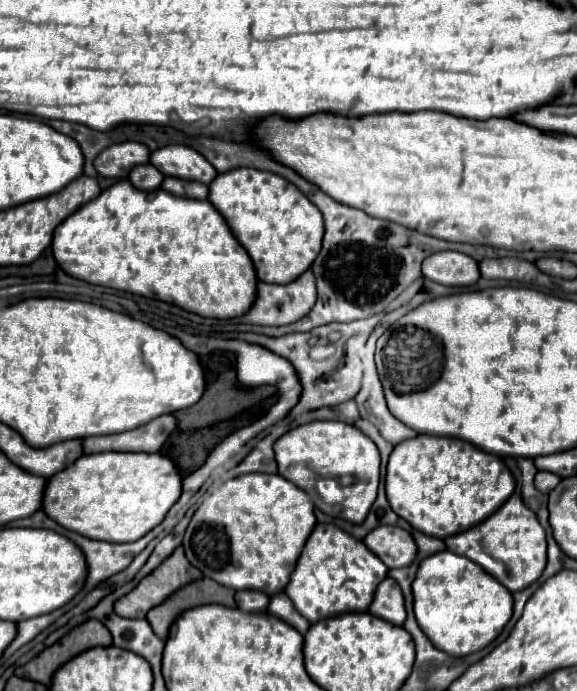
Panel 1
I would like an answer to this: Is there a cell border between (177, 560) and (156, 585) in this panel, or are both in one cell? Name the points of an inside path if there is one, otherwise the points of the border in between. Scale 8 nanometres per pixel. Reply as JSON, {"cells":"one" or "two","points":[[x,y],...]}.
{"cells":"one","points":[[168,572]]}

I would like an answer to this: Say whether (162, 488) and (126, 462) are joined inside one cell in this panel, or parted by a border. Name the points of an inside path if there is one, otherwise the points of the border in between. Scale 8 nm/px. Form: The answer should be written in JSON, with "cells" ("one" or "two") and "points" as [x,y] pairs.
{"cells":"one","points":[[143,470]]}

